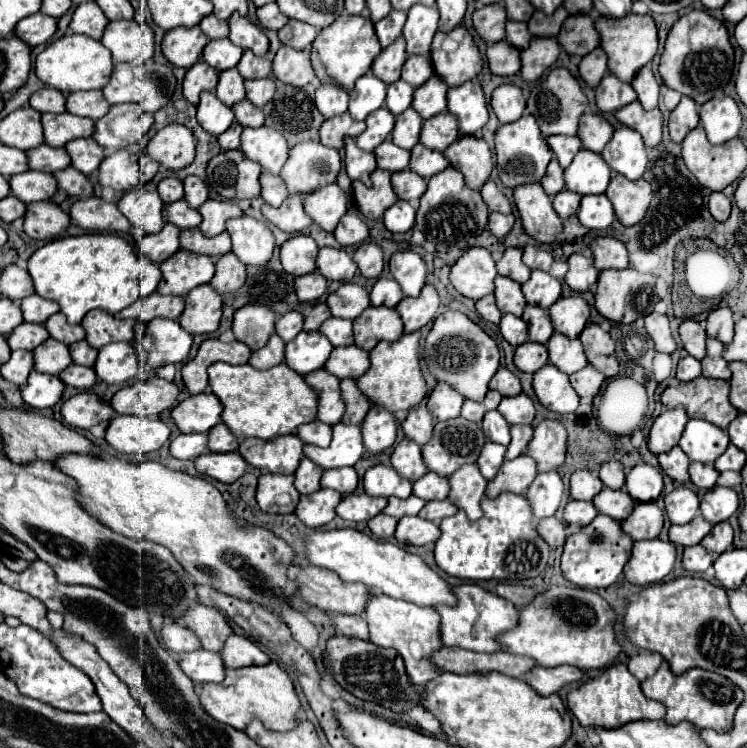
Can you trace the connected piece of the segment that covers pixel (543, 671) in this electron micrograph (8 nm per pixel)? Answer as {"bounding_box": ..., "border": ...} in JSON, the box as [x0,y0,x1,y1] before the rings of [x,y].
{"bounding_box":[522,665,582,695],"border":[[[560,665],[560,667],[532,667],[526,675],[522,675],[522,681],[528,683],[532,689],[536,689],[540,695],[552,695],[560,691],[560,687],[578,681],[582,677],[582,669],[572,665]]]}

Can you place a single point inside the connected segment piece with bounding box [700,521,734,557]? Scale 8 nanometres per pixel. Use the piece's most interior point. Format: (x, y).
(719, 539)

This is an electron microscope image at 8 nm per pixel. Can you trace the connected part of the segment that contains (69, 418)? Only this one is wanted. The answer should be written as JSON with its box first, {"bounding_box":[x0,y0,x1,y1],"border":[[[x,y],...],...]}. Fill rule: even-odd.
{"bounding_box":[62,391,116,429],"border":[[[84,391],[62,405],[62,417],[68,425],[80,427],[80,429],[90,429],[92,425],[98,425],[100,421],[108,421],[114,417],[116,411],[112,411],[110,403],[102,401],[96,393]]]}

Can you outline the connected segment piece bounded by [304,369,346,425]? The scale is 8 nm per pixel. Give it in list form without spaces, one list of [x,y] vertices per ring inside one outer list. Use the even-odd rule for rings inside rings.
[[[326,369],[312,371],[304,379],[320,397],[318,399],[318,419],[328,425],[334,425],[336,421],[340,421],[346,411],[344,397],[340,391],[340,379],[330,375]]]

